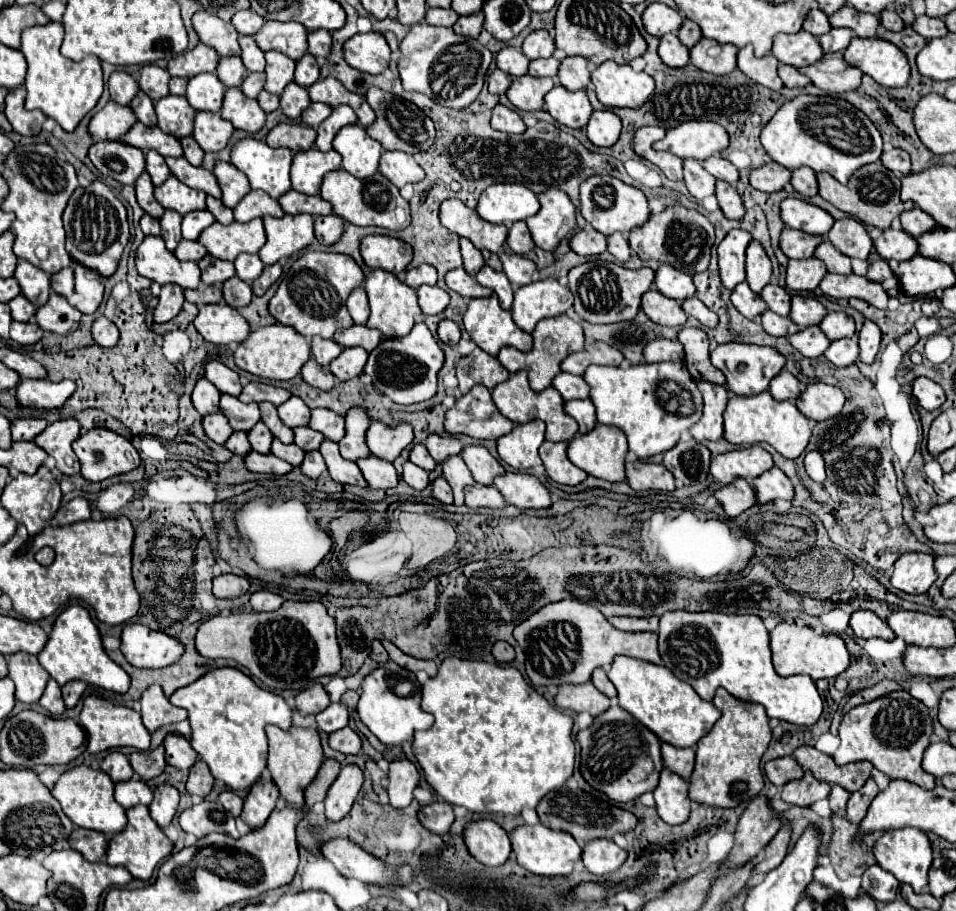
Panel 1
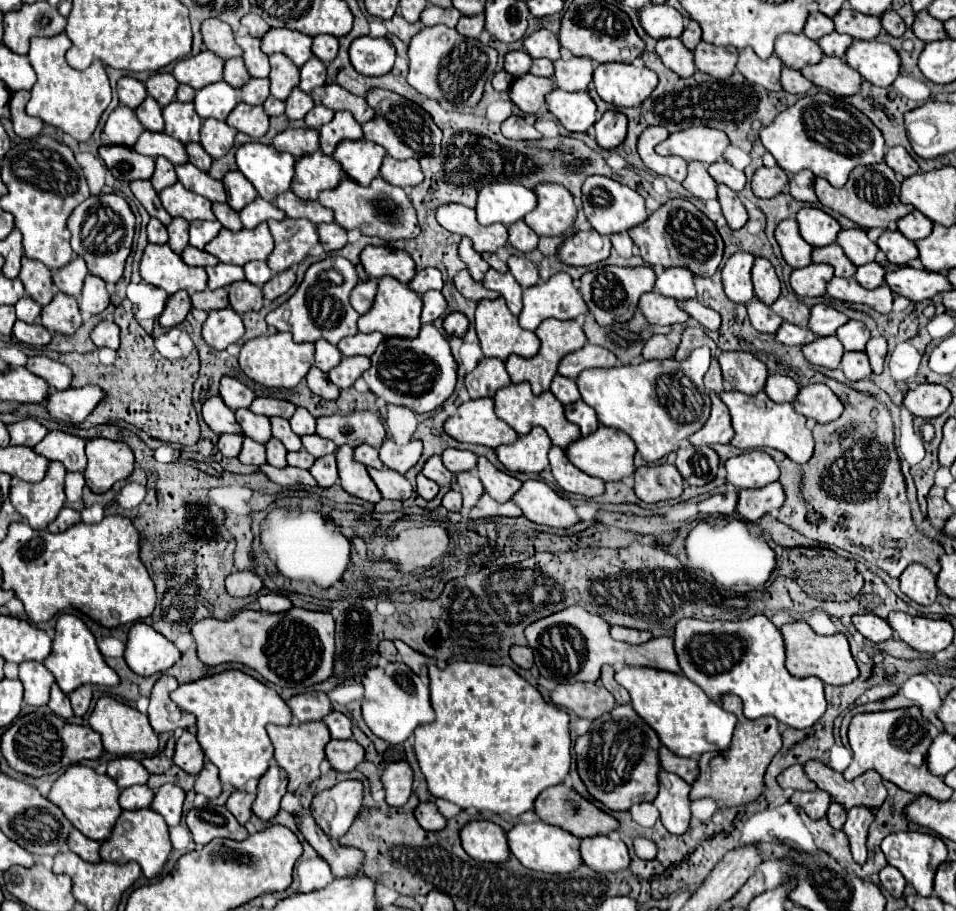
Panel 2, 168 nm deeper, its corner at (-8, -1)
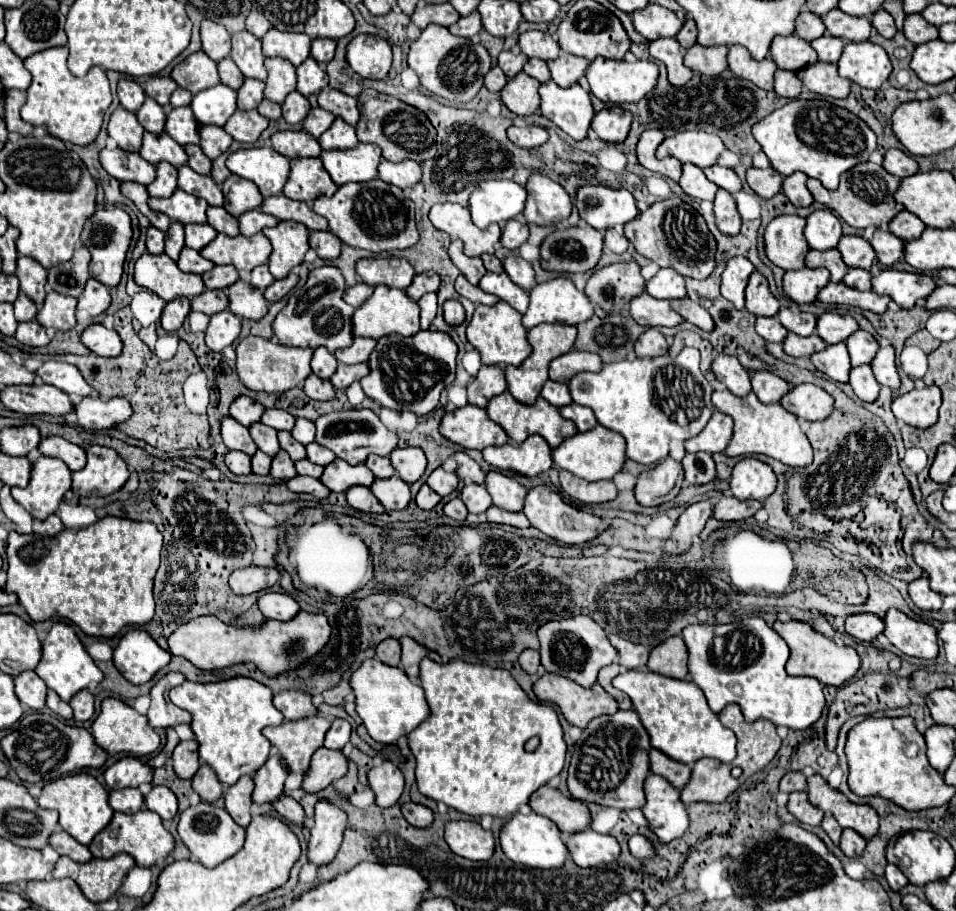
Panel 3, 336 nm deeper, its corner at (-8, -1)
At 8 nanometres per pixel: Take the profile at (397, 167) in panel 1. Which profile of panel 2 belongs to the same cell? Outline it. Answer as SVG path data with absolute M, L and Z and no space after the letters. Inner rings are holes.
M387 156L381 164L381 176L385 182L401 188L411 188L415 184L421 184L423 172L419 168L417 160L393 160Z

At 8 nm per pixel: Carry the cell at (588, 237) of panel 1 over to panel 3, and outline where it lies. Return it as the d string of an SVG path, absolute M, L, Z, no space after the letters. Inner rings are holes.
M587 224L555 230L541 244L541 266L553 272L593 270L603 254L603 234Z

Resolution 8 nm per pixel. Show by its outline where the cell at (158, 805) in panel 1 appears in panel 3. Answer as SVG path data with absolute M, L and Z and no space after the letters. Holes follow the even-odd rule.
M153 786L153 790L145 796L145 806L157 812L163 820L173 820L177 814L177 798L165 786Z

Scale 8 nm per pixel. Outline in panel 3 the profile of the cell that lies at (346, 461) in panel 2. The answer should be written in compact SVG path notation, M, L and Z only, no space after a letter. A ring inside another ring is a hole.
M353 486L349 488L347 492L347 502L349 506L353 506L355 510L361 510L361 512L375 512L375 514L381 514L385 512L385 508L381 506L381 502L373 496L373 492L365 486Z

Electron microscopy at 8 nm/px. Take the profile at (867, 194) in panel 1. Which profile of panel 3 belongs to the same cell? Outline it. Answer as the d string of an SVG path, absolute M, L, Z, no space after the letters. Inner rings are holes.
M863 162L863 164L853 166L849 172L845 172L841 176L841 184L837 190L827 190L825 186L819 184L819 180L813 180L813 178L807 180L807 188L817 202L825 204L829 210L839 214L849 226L853 226L853 228L867 228L867 226L879 228L883 224L889 224L899 212L905 210L893 198L893 194L899 188L899 182L901 180L897 176L889 174L883 166L873 164L873 162Z

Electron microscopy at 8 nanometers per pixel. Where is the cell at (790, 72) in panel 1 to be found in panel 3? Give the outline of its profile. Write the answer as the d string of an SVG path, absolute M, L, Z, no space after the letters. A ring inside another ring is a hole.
M777 70L775 72L775 92L779 96L785 98L797 98L801 94L801 80L797 78L795 72L787 72L787 70Z

